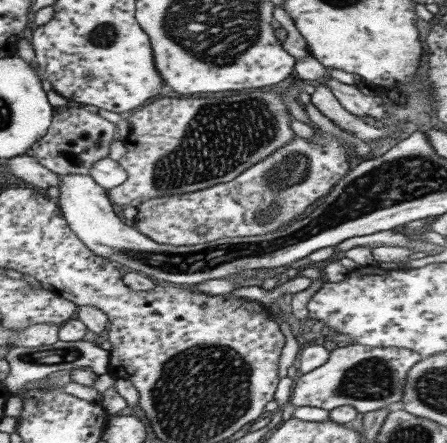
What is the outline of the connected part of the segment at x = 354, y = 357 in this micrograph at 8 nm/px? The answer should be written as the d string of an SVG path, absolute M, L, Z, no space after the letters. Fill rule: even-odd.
M348 344L329 351L328 360L320 367L303 373L289 395L288 403L294 407L320 407L334 409L340 405L350 405L358 413L370 412L396 403L402 396L406 372L422 357L411 349L368 347Z

